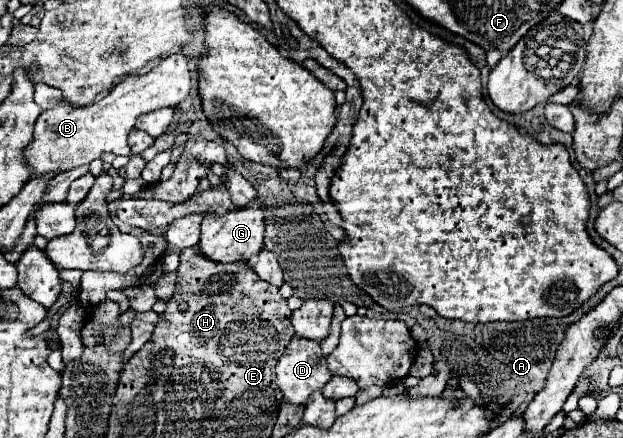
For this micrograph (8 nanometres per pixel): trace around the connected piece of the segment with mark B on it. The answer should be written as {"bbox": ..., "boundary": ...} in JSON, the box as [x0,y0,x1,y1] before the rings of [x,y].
{"bbox":[26,52,190,174],"boundary":[[[182,52],[174,54],[172,58],[166,58],[162,64],[158,64],[154,70],[150,70],[146,76],[138,78],[124,78],[106,98],[100,102],[86,106],[86,108],[74,108],[66,102],[60,102],[58,106],[42,112],[42,116],[36,122],[34,128],[34,140],[26,148],[28,166],[40,174],[40,172],[66,172],[82,164],[90,164],[92,160],[100,158],[104,152],[114,152],[120,156],[128,156],[128,134],[134,128],[134,122],[140,114],[154,112],[164,106],[178,106],[188,98],[190,92],[190,72],[188,62]]]}

